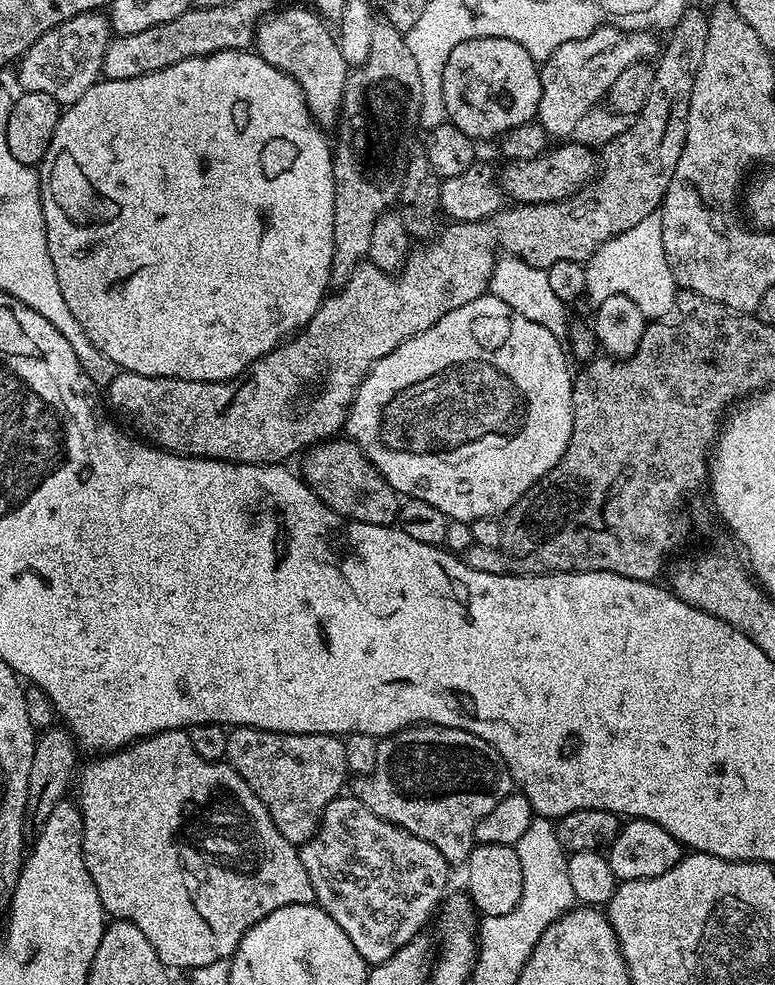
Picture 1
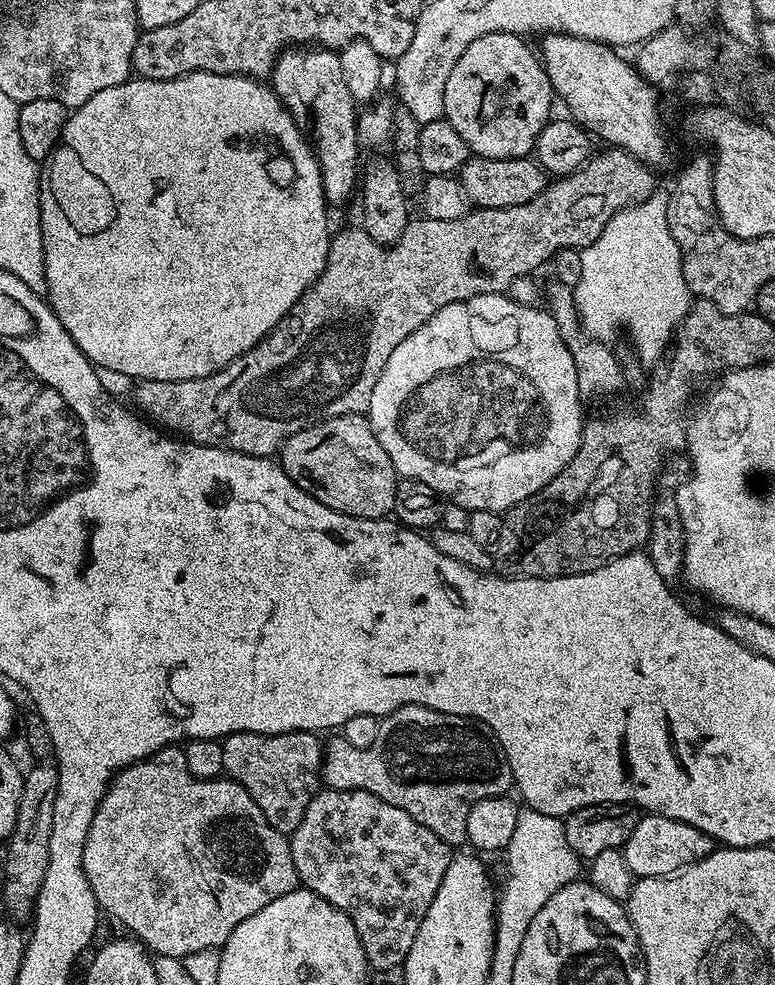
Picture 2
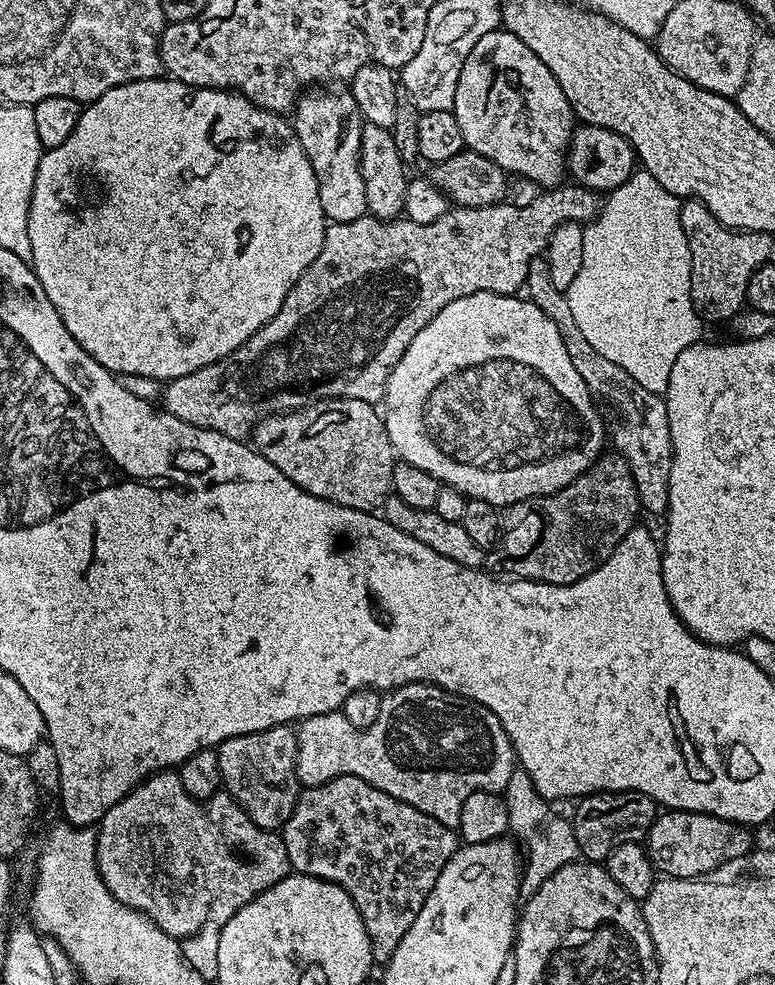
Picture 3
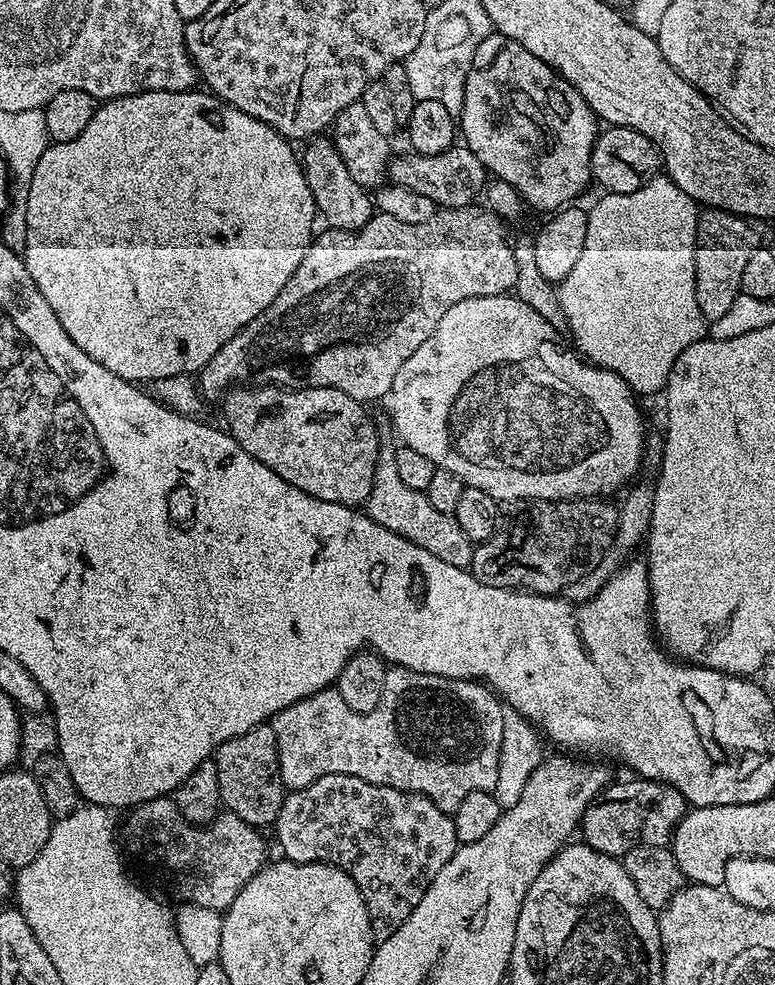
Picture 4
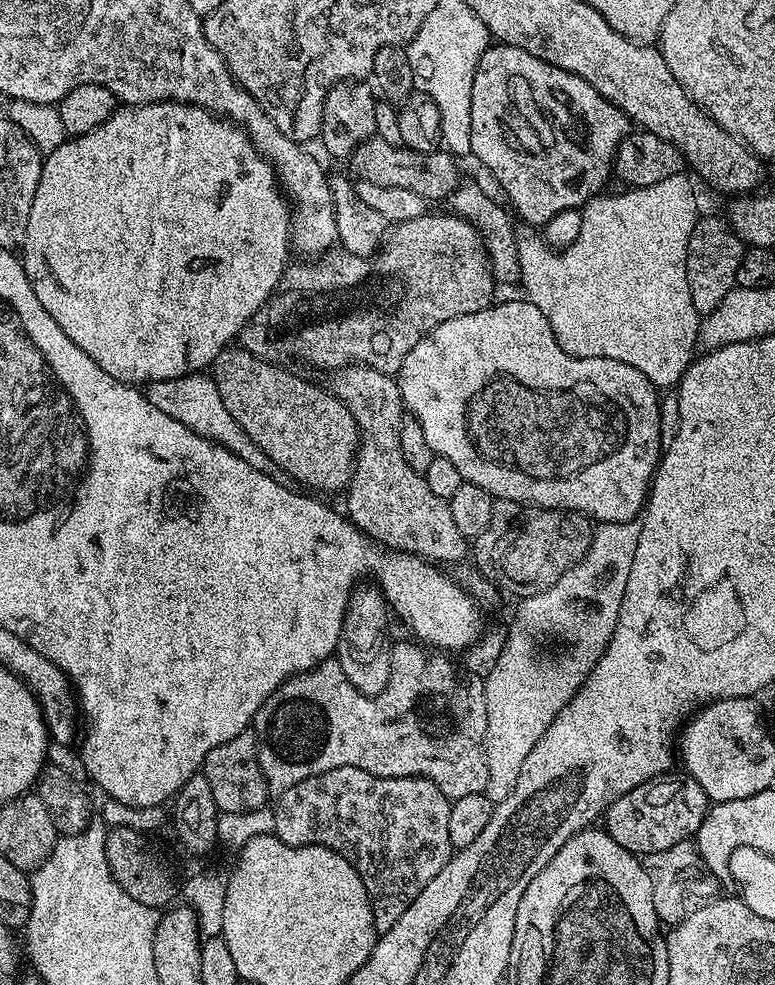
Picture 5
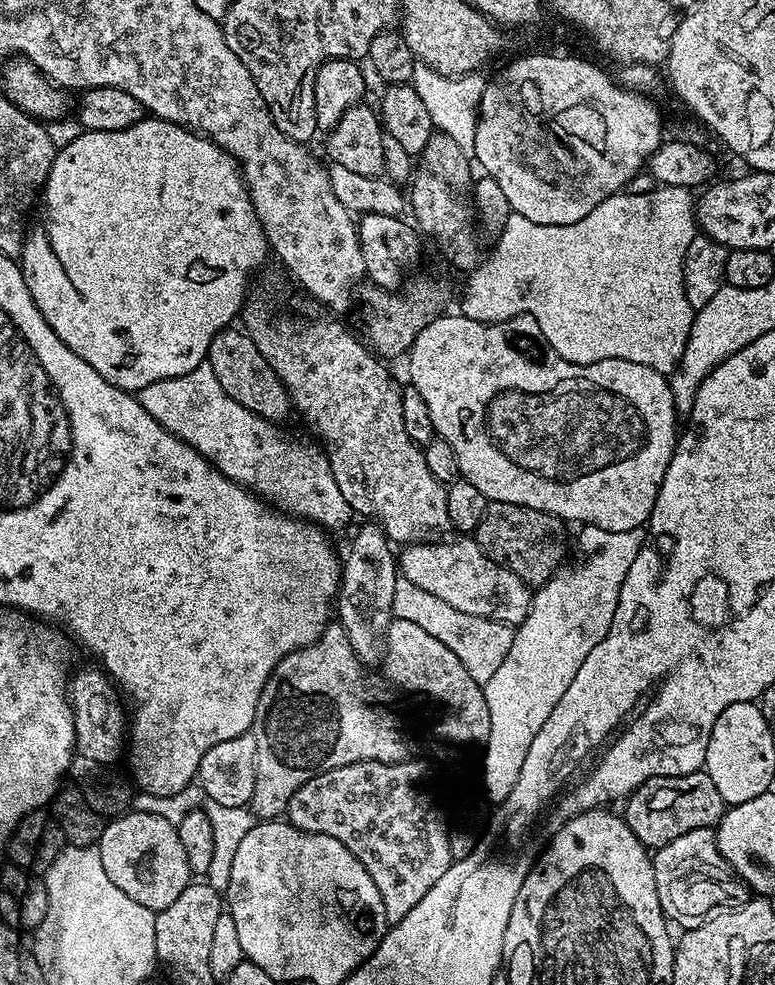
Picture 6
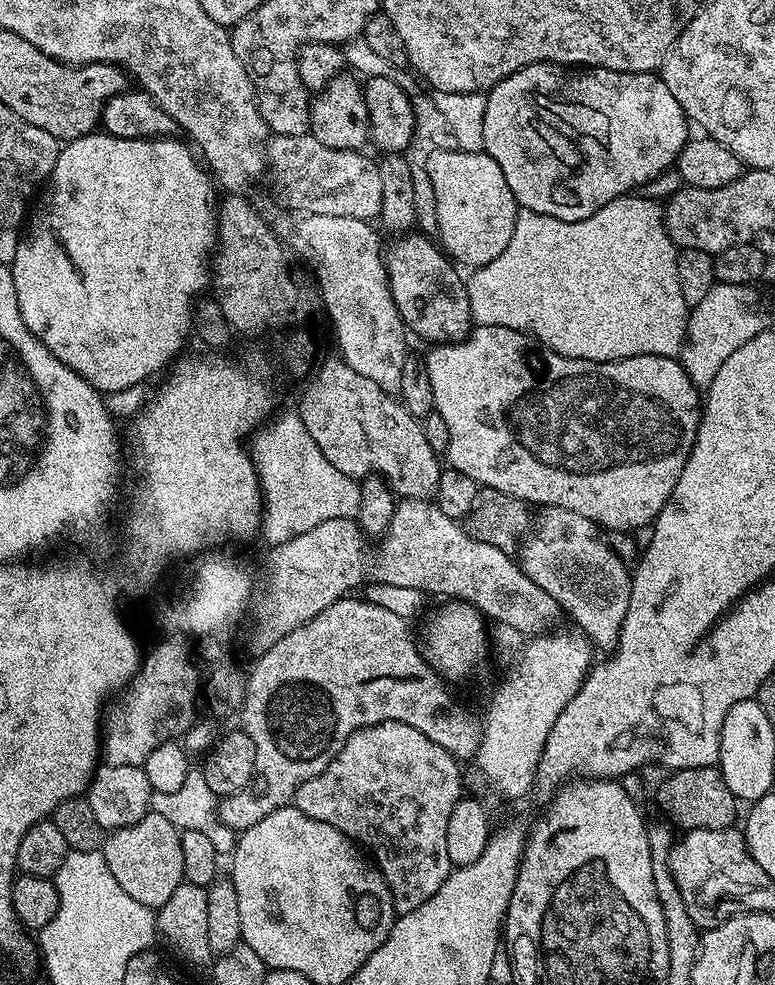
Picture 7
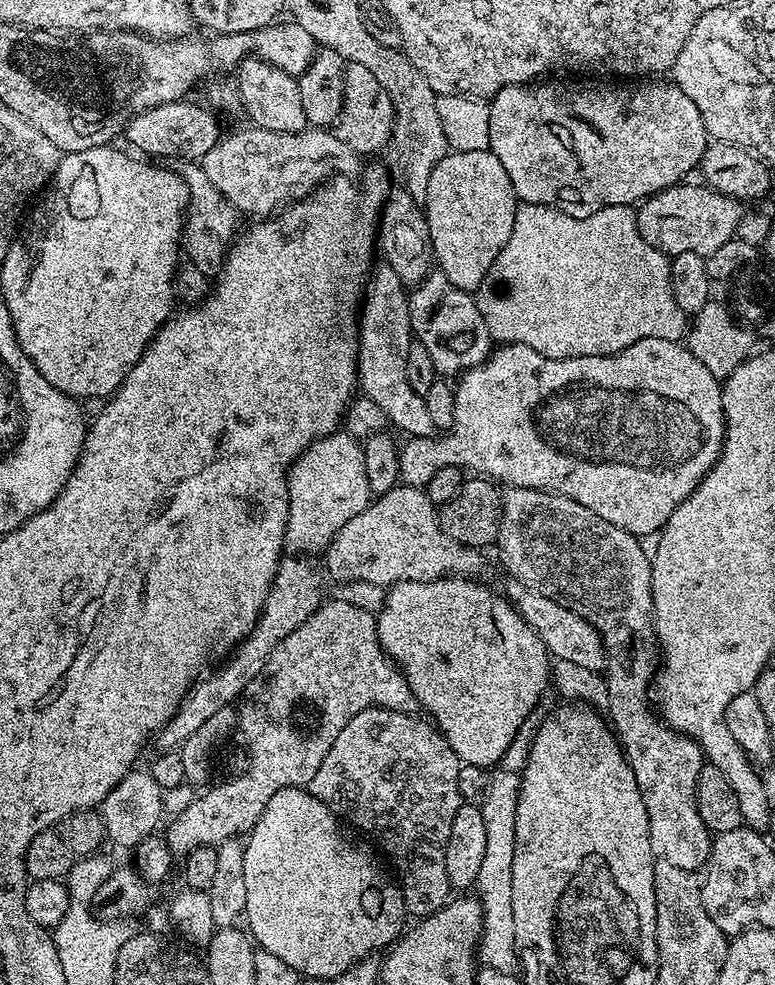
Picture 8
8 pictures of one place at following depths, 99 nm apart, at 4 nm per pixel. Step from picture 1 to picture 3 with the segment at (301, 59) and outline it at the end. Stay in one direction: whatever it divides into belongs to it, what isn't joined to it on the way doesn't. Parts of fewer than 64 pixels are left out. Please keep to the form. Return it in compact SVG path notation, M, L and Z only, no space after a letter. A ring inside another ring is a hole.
M316 86L305 91L296 101L294 115L290 123L296 129L298 142L302 142L302 150L306 150L306 158L310 158L310 166L314 166L314 178L318 178L318 202L322 202L325 221L354 222L366 215L366 186L362 186L360 173L360 130L362 117L354 102L351 91L332 92L331 87Z

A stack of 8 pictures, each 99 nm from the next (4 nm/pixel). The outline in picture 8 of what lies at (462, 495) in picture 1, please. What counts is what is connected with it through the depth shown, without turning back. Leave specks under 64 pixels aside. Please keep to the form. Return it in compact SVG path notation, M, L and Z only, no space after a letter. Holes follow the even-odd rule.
M642 338L642 342L634 342L634 346L626 346L626 350L622 350L613 356L575 356L574 358L562 358L561 360L548 360L545 356L540 356L538 350L530 350L530 346L522 346L521 344L500 344L493 347L483 364L468 369L455 381L454 384L454 422L450 429L451 435L454 434L454 443L460 448L460 466L467 465L472 467L476 474L483 474L485 477L491 478L493 481L499 482L504 486L513 488L546 488L549 492L560 492L564 496L574 498L574 502L582 502L582 506L586 506L586 510L594 510L594 514L598 514L598 518L606 518L606 522L610 522L610 526L618 526L622 530L626 530L631 536L637 538L655 537L663 528L664 524L670 518L670 514L678 505L688 497L700 484L700 479L709 471L713 461L717 459L720 453L720 447L724 444L724 415L721 410L720 390L721 381L716 379L714 374L710 374L710 370L706 370L706 366L702 366L702 362L698 362L698 358L694 358L694 354L683 343L675 340L667 340L666 338Z

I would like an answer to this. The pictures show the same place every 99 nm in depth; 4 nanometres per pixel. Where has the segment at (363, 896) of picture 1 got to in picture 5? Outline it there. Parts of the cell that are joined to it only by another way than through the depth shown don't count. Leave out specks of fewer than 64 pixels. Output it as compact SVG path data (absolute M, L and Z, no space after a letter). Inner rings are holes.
M338 766L338 770L326 770L326 774L314 774L314 778L306 778L302 782L298 782L298 786L290 786L290 790L286 790L281 796L275 797L276 830L274 835L282 842L286 842L286 846L317 844L342 854L342 858L346 858L346 862L350 862L354 866L354 870L358 870L358 878L362 878L362 886L366 886L366 894L372 903L374 926L377 933L383 934L390 930L390 926L394 926L394 922L398 922L398 918L402 918L402 914L406 914L410 902L414 902L414 898L418 898L418 894L422 894L422 890L426 890L426 886L430 886L430 882L434 882L434 874L438 874L438 870L442 870L442 866L446 866L446 862L454 855L454 849L450 842L451 809L452 806L446 798L446 794L442 794L442 790L438 790L438 786L434 786L434 782L430 782L421 776L382 778L378 774L358 770L358 766Z

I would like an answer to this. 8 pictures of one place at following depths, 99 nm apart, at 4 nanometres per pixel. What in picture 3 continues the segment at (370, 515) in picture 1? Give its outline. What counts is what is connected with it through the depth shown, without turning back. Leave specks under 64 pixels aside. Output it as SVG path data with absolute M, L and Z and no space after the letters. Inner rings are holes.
M362 399L319 400L304 408L268 416L253 429L252 444L256 451L300 489L335 505L374 512L383 507L391 493L396 455L386 433L383 415L375 405Z

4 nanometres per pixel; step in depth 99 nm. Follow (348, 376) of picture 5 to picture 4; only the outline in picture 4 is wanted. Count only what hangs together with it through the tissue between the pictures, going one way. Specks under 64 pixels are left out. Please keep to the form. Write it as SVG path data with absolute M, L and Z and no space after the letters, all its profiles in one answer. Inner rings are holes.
M384 450L379 453L373 488L366 501L366 515L378 522L378 526L386 526L386 530L422 546L422 550L430 550L434 558L442 558L442 562L450 562L450 566L471 569L474 558L472 540L462 534L462 526L458 526L453 513L434 510L425 493L410 490L410 486L402 482L398 466L394 466L391 451Z

